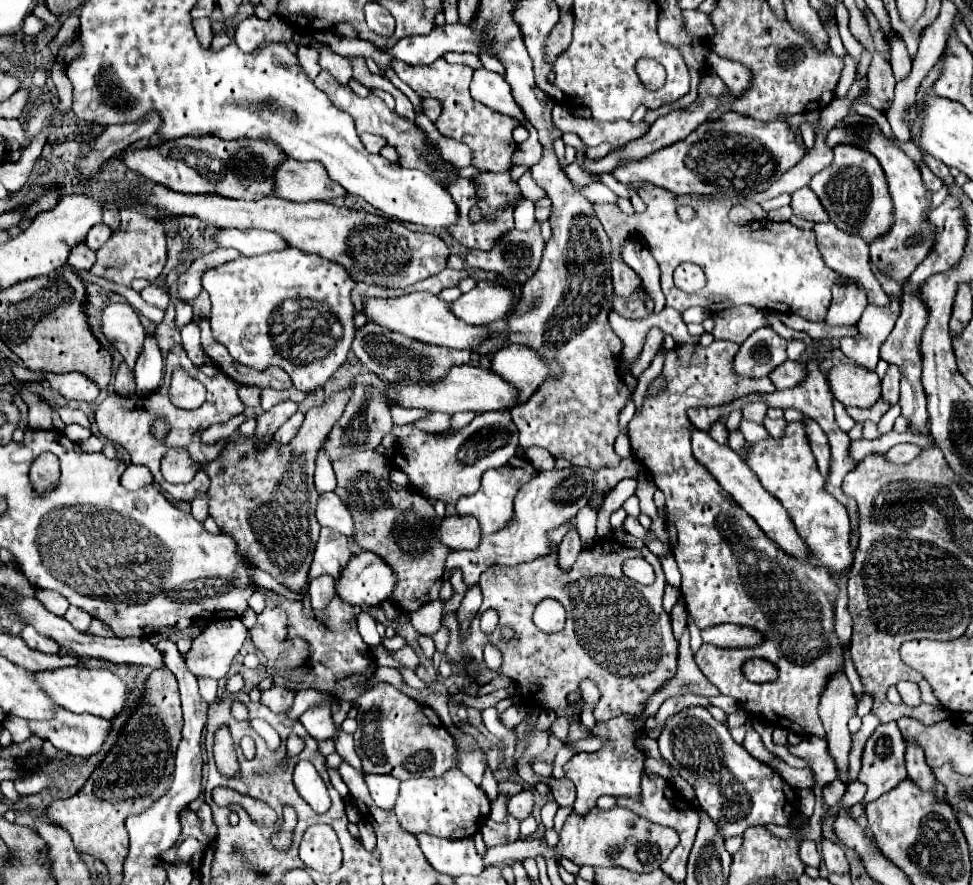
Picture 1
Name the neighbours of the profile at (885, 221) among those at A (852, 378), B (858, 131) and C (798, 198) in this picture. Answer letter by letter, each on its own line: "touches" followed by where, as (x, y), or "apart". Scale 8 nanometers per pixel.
A: apart
B: touches (886, 182)
C: touches (819, 201)

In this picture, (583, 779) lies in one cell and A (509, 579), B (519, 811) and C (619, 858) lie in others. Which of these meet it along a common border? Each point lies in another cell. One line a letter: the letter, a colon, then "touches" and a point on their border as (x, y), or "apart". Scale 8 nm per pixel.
A: touches (616, 715)
B: apart
C: touches (583, 814)

